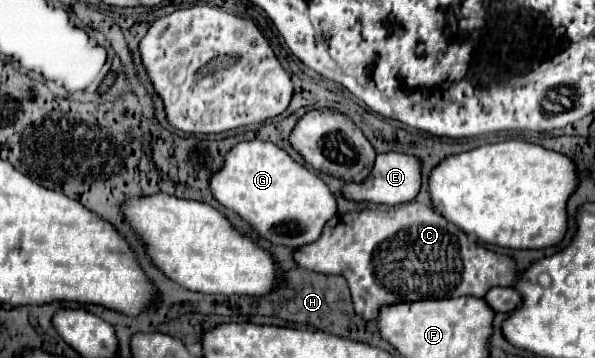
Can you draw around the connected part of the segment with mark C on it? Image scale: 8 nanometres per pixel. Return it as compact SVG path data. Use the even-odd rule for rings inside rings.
M410 201L388 209L362 209L356 213L336 215L326 223L320 239L306 247L300 247L294 255L300 267L316 273L342 275L352 291L354 309L364 319L376 319L378 311L386 305L422 301L422 299L448 299L460 295L484 297L492 287L508 287L518 281L518 265L512 257L494 253L480 243L472 241L462 229L448 223L430 205Z

